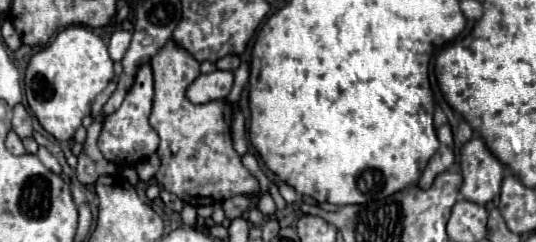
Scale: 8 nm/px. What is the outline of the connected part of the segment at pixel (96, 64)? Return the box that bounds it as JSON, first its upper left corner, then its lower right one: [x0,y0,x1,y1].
[26,25,114,141]

